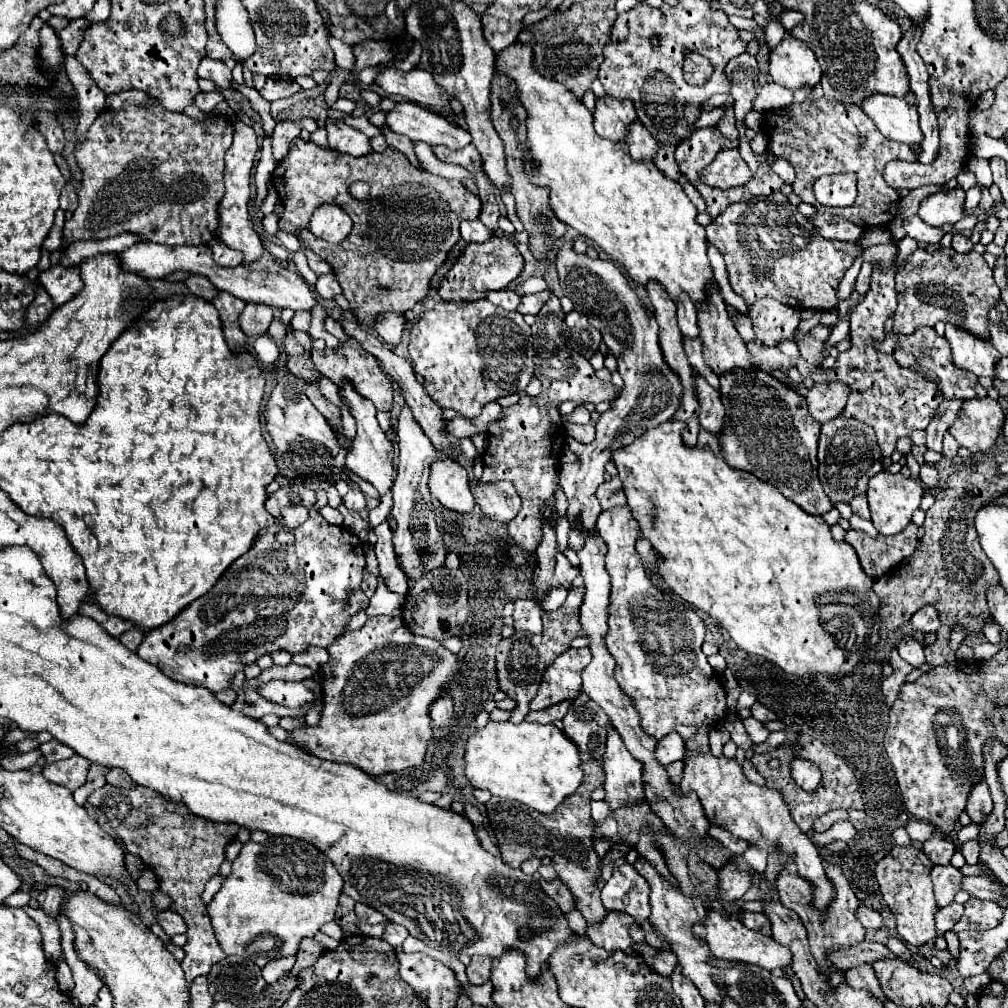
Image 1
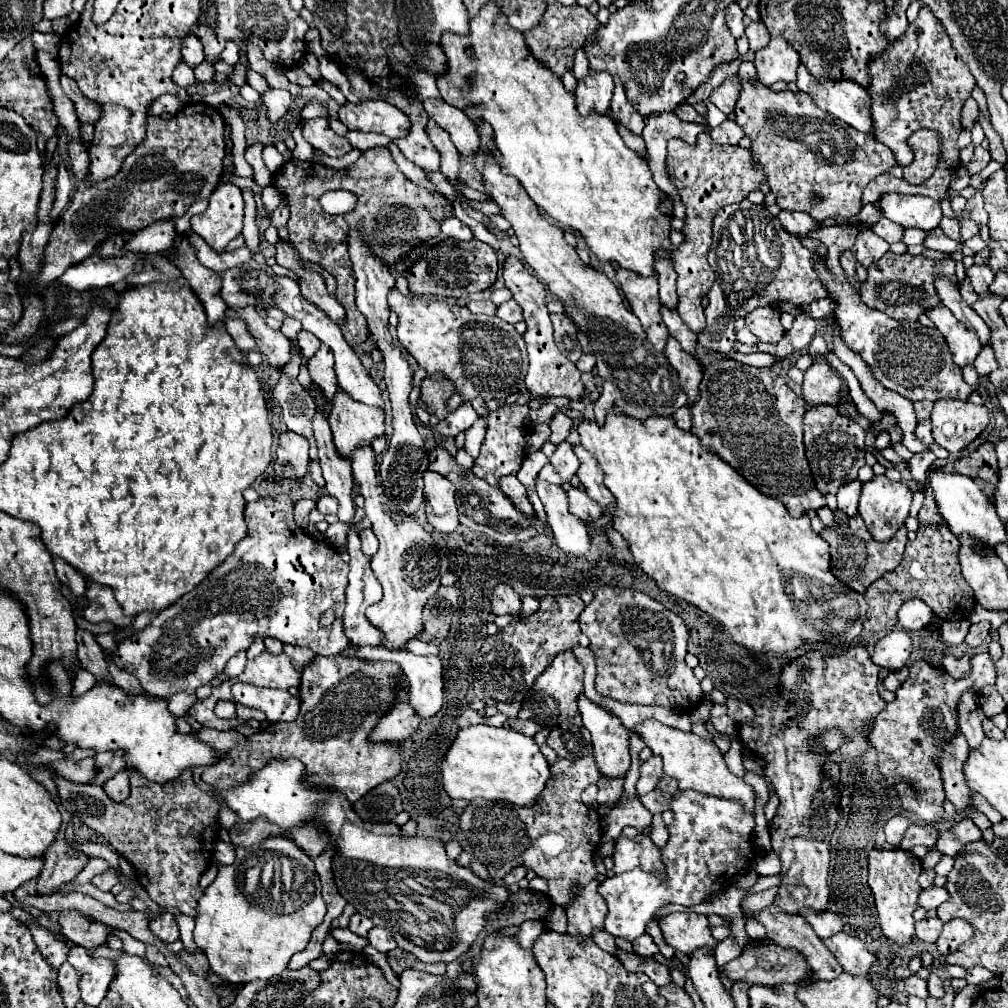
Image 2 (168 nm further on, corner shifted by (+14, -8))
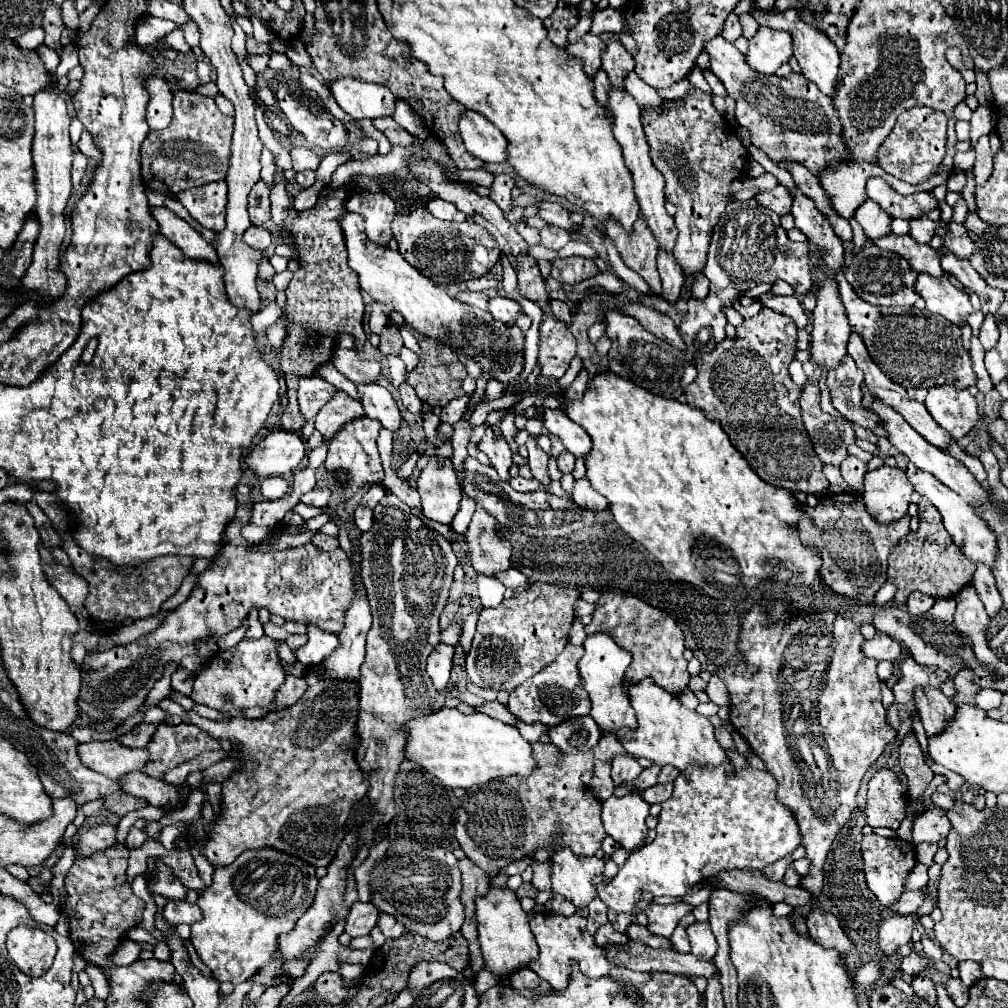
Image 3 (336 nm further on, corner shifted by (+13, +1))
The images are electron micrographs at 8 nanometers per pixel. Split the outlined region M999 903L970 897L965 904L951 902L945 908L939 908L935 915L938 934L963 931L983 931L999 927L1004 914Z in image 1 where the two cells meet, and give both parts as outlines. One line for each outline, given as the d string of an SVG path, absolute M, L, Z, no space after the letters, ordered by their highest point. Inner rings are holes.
M970 897L963 908L962 917L952 928L954 935L963 931L983 931L999 927L1005 910L997 902L979 900L976 897Z
M951 902L945 908L939 908L935 915L935 926L938 934L952 931L954 924L960 920L964 912L963 904Z

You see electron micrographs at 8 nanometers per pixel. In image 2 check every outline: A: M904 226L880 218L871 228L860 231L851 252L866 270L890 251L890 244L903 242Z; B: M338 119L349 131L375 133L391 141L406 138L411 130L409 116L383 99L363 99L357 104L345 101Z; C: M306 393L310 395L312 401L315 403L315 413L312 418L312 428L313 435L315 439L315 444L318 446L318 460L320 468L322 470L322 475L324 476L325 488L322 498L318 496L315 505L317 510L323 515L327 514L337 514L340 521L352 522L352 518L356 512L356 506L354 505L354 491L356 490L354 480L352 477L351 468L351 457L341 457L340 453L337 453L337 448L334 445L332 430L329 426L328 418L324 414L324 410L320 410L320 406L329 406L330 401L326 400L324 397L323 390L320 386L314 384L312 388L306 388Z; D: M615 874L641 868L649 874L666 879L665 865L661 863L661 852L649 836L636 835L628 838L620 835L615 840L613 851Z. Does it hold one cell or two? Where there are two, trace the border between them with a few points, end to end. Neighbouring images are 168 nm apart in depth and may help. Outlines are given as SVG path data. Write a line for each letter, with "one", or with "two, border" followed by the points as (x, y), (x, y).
A: two, border (869, 228), (880, 236), (890, 243)
B: one
C: two, border (324, 492), (326, 491), (338, 503), (337, 513)
D: one

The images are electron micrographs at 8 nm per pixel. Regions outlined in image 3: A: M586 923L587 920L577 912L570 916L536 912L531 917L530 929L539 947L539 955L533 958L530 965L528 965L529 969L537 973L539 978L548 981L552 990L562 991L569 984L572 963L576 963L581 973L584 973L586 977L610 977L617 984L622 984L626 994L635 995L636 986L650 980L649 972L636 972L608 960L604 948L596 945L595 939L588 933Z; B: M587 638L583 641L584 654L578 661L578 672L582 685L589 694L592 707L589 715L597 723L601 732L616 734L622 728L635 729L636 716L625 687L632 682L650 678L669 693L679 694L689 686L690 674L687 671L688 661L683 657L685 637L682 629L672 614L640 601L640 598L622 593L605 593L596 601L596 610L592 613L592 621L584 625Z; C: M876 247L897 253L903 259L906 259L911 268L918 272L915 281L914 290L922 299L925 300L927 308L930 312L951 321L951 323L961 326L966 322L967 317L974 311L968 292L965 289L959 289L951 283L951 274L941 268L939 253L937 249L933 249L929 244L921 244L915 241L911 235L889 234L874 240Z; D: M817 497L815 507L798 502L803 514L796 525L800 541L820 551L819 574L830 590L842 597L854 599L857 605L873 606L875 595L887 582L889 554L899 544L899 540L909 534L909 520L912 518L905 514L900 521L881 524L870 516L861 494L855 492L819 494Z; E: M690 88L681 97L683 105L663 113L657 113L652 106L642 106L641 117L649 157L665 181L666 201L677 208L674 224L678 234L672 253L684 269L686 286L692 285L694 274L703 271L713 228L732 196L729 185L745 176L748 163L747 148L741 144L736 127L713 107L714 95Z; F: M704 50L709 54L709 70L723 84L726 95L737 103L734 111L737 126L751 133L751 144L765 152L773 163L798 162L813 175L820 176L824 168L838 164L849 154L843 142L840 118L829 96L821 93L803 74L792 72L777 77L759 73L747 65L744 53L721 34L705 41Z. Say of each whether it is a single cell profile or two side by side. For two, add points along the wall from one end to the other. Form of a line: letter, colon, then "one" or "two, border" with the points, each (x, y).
A: one
B: two, border (588, 634), (605, 631), (631, 654), (631, 662), (626, 668), (623, 678), (625, 686)
C: two, border (918, 272), (924, 271), (934, 275), (940, 275), (944, 272)
D: one
E: one
F: one

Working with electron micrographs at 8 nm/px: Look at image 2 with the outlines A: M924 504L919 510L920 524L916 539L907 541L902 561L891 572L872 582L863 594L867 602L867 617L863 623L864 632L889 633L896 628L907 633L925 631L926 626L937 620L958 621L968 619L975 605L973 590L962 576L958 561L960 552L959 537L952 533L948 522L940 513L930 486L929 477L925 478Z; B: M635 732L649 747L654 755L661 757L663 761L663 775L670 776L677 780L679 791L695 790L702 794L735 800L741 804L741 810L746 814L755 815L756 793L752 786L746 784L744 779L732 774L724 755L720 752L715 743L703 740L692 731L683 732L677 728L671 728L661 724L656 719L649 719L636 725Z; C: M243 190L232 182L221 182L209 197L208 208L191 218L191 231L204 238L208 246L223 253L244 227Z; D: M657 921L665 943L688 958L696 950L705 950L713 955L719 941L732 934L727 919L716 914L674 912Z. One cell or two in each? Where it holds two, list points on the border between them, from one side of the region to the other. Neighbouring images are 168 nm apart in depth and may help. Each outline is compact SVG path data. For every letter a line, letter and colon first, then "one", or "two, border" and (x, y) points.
A: two, border (933, 614), (918, 597), (908, 599), (897, 611), (898, 627)
B: one
C: one
D: two, border (708, 916), (707, 919), (711, 933), (719, 940)

